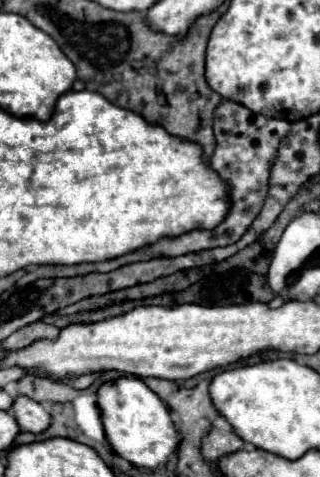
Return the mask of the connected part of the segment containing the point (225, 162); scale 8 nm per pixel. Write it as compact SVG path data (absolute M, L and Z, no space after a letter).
M223 99L215 107L215 139L217 147L215 153L209 159L211 169L219 175L221 181L227 183L229 189L229 213L227 217L215 227L215 229L195 229L187 231L179 237L163 237L151 245L145 245L137 251L131 251L127 255L101 261L101 263L77 263L77 265L39 265L33 271L29 271L23 279L19 279L19 287L25 287L37 279L45 277L75 277L75 275L87 275L87 273L107 273L117 267L123 267L127 263L135 261L149 261L155 257L179 257L185 253L195 253L201 249L213 249L235 243L253 223L253 219L259 215L263 207L263 199L267 197L267 183L269 183L269 169L277 157L279 141L289 133L291 125L285 119L267 119L265 115L255 115L253 111L247 111L241 103L235 103L231 99Z

